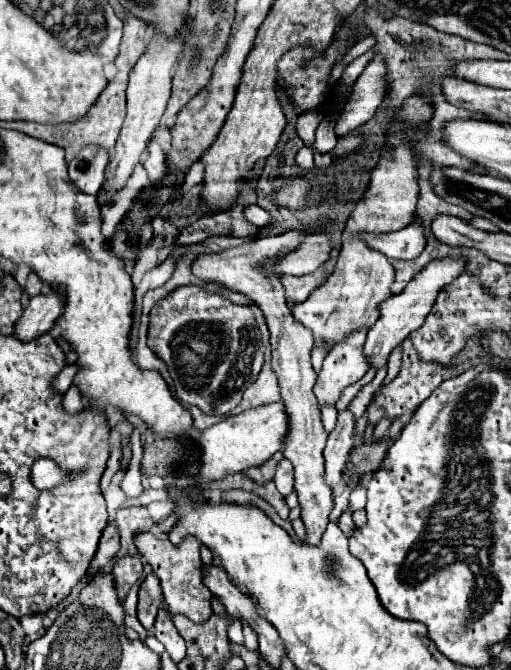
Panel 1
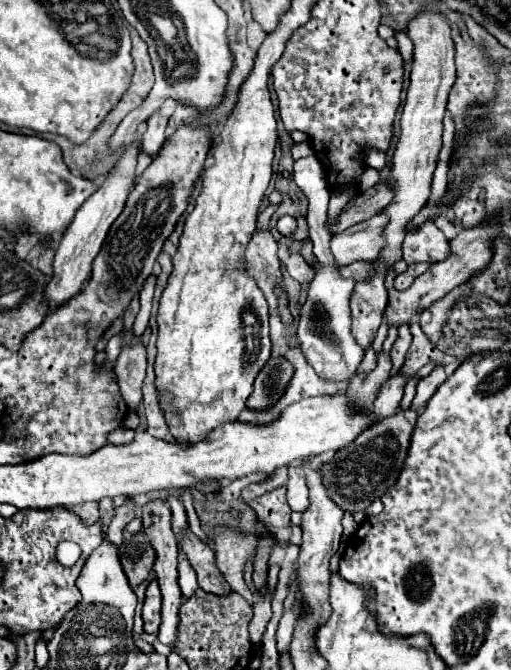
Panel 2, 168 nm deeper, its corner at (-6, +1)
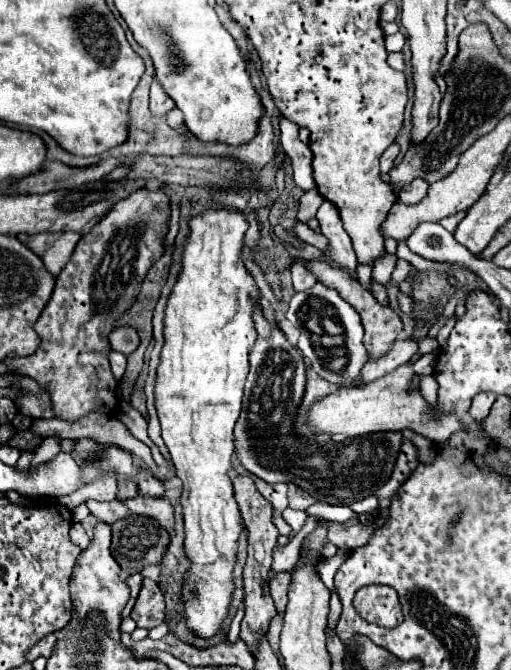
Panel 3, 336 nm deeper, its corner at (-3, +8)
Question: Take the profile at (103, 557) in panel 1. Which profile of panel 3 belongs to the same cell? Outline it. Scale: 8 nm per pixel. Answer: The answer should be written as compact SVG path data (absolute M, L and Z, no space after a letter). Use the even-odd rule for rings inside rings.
M119 479L117 499L131 499L137 495L137 483L133 479Z

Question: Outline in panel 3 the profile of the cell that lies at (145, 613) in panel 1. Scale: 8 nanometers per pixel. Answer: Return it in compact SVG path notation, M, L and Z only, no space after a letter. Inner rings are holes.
M143 579L139 597L131 611L131 619L137 623L137 627L145 627L145 629L153 629L165 621L163 593L155 581Z

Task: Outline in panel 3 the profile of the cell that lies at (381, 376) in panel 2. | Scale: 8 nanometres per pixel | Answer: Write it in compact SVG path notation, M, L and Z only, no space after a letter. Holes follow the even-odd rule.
M305 261L305 267L315 275L315 279L317 279L319 283L323 283L323 285L335 289L335 291L361 315L361 325L363 325L363 329L365 329L363 345L365 345L365 349L369 351L369 357L371 357L371 359L381 357L383 353L387 353L387 351L393 347L397 335L403 331L403 323L401 323L399 315L397 315L391 307L385 307L385 305L377 303L375 297L371 295L371 291L367 291L365 287L361 287L361 283L355 281L347 271L335 269L335 267L331 267L329 263L325 263L325 261Z

